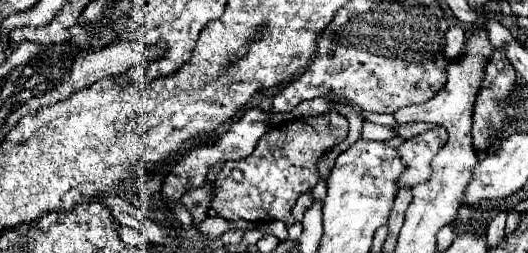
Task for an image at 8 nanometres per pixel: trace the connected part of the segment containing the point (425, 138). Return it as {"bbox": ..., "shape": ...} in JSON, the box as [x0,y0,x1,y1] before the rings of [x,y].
{"bbox":[398,126,448,186],"shape":[[[442,126],[426,130],[410,140],[406,140],[398,152],[406,170],[402,172],[398,184],[400,186],[416,186],[430,178],[430,160],[438,150],[448,142],[448,132]]]}

